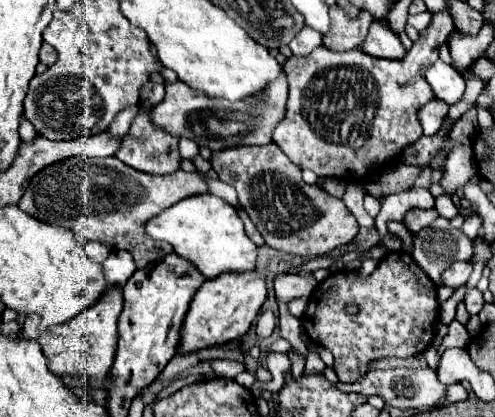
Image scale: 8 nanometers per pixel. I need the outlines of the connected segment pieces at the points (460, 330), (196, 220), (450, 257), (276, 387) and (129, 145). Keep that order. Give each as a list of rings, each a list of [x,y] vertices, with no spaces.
[[[453,320],[448,325],[448,333],[443,338],[442,344],[437,348],[438,360],[441,359],[442,353],[448,346],[458,346],[465,348],[470,342],[470,335],[464,325],[460,324],[457,320]]]
[[[212,193],[192,195],[168,207],[146,223],[146,231],[152,239],[170,243],[174,253],[192,261],[206,279],[214,279],[228,271],[252,271],[256,265],[256,245],[244,233],[236,209]]]
[[[436,219],[430,227],[420,231],[414,239],[414,261],[426,271],[426,275],[440,286],[441,274],[454,261],[470,261],[472,241],[450,227],[446,219]]]
[[[270,353],[268,355],[268,371],[272,373],[272,381],[270,383],[262,383],[260,387],[254,387],[252,385],[252,391],[254,395],[258,397],[258,391],[280,391],[284,387],[284,379],[286,375],[290,373],[292,369],[292,363],[290,363],[290,357],[286,353]]]
[[[142,109],[134,119],[116,157],[144,173],[174,173],[180,165],[178,137],[154,127],[146,111]]]

